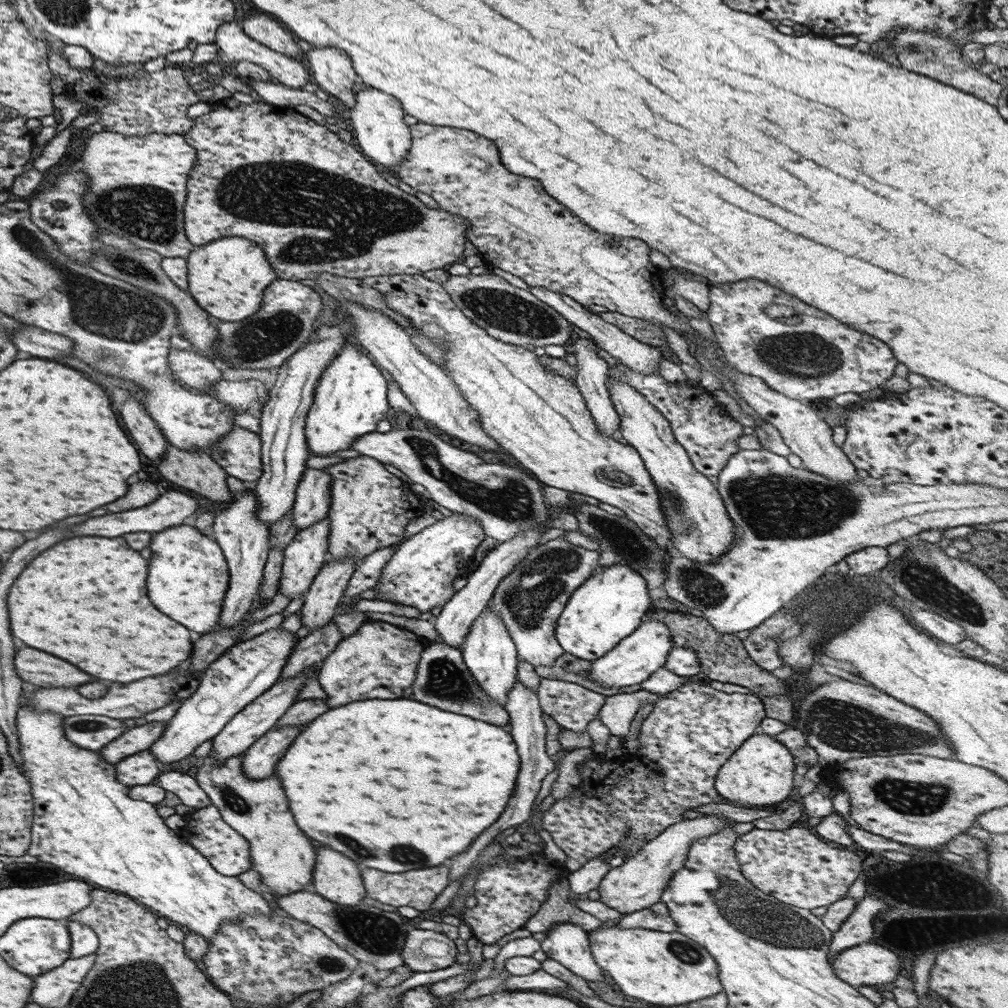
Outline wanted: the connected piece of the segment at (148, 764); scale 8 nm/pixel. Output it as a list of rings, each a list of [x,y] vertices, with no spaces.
[[[149,750],[126,756],[115,764],[115,780],[127,787],[151,783],[159,772],[155,759]]]

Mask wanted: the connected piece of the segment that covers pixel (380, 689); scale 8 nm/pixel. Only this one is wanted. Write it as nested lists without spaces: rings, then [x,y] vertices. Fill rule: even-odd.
[[[367,619],[352,635],[341,638],[319,664],[316,678],[327,696],[324,704],[337,708],[341,704],[365,698],[401,698],[403,690],[413,683],[421,650],[426,643],[423,637],[403,627]]]

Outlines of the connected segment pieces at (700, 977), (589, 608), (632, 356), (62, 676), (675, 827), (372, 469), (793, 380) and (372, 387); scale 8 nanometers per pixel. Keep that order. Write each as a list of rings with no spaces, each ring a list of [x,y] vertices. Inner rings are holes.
[[[597,928],[587,934],[589,950],[593,961],[604,972],[609,982],[617,982],[619,988],[641,1002],[649,1002],[652,1007],[677,1007],[697,1000],[710,998],[721,992],[721,983],[718,979],[718,966],[713,957],[700,945],[681,934],[674,932],[658,932],[655,930],[629,928],[619,929]]]
[[[625,564],[607,568],[597,565],[597,572],[571,592],[557,617],[556,641],[570,656],[589,662],[597,660],[639,626],[641,617],[651,608],[649,599],[645,580]]]
[[[541,286],[529,287],[529,292],[535,296],[537,300],[544,302],[553,308],[553,310],[558,312],[568,323],[577,326],[577,328],[580,328],[581,330],[585,330],[592,338],[595,346],[597,345],[599,348],[602,348],[602,350],[607,351],[608,354],[615,359],[615,362],[623,363],[623,365],[627,365],[631,371],[637,373],[657,373],[657,375],[659,375],[657,365],[665,356],[662,349],[641,343],[614,325],[604,322],[597,314],[590,312],[587,310],[587,307],[584,307],[573,300],[573,297],[561,295],[561,293],[550,291]]]
[[[27,646],[15,650],[13,668],[25,685],[35,687],[77,686],[77,684],[89,682],[91,678],[85,672],[77,670],[75,666],[67,664],[65,660],[59,660],[55,656],[49,656],[45,652],[39,652]]]
[[[704,813],[702,817],[684,819],[677,824],[671,824],[651,840],[647,840],[635,856],[626,857],[623,864],[617,868],[610,869],[598,884],[596,889],[599,893],[599,900],[607,908],[619,911],[622,915],[650,908],[658,902],[662,889],[671,879],[673,872],[682,868],[686,860],[687,851],[693,840],[697,837],[705,837],[717,833],[721,827],[727,827],[729,818],[721,814]]]
[[[361,455],[327,466],[325,472],[331,476],[326,517],[329,522],[327,561],[353,558],[357,563],[377,548],[397,544],[405,534],[403,528],[426,512],[407,484],[389,473],[378,460]]]
[[[737,280],[737,282],[717,283],[708,285],[708,307],[706,318],[710,324],[718,350],[725,358],[728,366],[735,371],[747,376],[757,376],[769,389],[787,396],[789,399],[801,402],[814,401],[815,399],[833,399],[835,396],[847,392],[859,395],[871,389],[883,387],[885,380],[893,375],[893,370],[898,362],[893,358],[891,350],[881,344],[877,338],[869,338],[839,320],[833,320],[831,316],[825,316],[825,312],[795,300],[793,296],[769,288],[769,284],[761,280]],[[784,302],[789,308],[793,308],[797,322],[789,321],[781,323],[771,319],[763,312],[769,304]]]
[[[349,342],[341,344],[341,350],[337,352],[337,356],[333,356],[327,362],[325,370],[321,372],[319,378],[320,380],[315,388],[313,404],[306,413],[304,421],[305,441],[308,452],[311,452],[313,457],[333,457],[335,452],[350,450],[359,436],[375,432],[375,424],[382,420],[389,410],[386,402],[386,382],[373,361],[365,356],[360,348]]]

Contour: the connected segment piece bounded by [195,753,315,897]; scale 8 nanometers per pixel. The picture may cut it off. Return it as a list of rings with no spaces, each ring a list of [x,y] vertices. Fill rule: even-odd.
[[[210,753],[202,757],[195,777],[197,785],[209,797],[211,805],[217,808],[225,824],[249,842],[250,870],[260,879],[261,889],[277,897],[310,889],[315,865],[311,842],[295,826],[279,782],[273,776],[265,780],[245,778],[241,772],[242,758],[243,753],[229,756],[223,764],[217,764]]]

